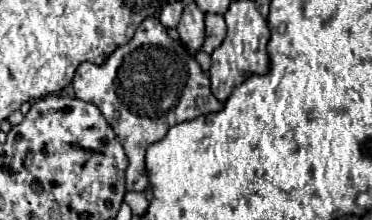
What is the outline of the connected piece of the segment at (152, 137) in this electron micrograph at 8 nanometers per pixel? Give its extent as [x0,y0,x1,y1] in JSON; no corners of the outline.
[73,17,223,193]

